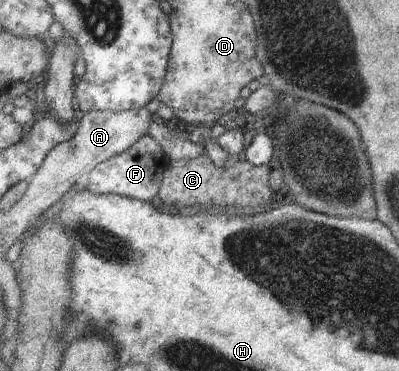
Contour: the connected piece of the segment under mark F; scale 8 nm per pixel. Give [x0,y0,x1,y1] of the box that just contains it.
[86,134,169,202]

